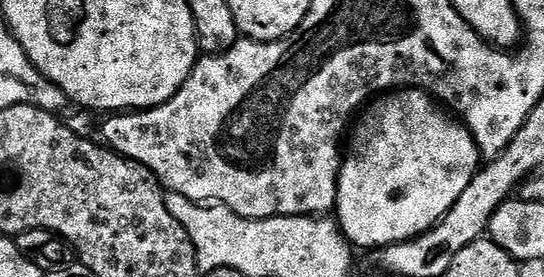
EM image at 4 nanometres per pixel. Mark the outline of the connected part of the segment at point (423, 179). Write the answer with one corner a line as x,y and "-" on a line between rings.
422,89
390,91
378,96
352,126
337,180
335,220
350,246
358,250
376,250
378,247
398,245
401,241
411,241
434,229
445,218
447,211
455,207
459,195
467,191
477,176
482,161
469,128
446,112
429,94

